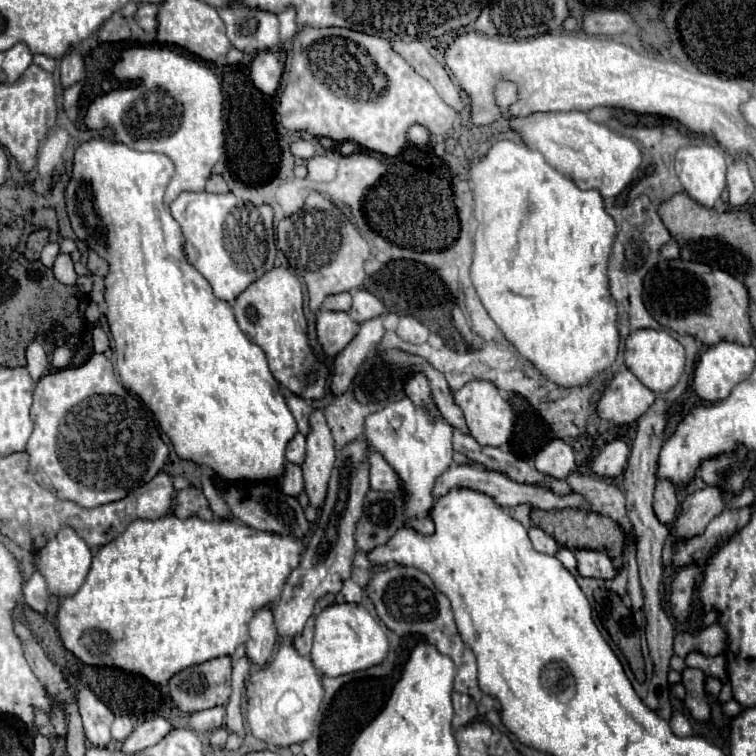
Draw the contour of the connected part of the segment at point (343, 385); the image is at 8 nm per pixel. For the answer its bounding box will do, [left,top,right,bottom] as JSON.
[332,316,384,396]

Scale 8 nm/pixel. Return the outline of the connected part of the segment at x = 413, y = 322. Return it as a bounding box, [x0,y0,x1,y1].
[396,316,430,344]

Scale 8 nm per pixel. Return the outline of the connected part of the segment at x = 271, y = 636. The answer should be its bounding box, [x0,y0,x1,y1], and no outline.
[246,608,276,666]

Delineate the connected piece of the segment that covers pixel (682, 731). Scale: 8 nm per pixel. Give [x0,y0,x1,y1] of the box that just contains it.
[670,712,692,736]

